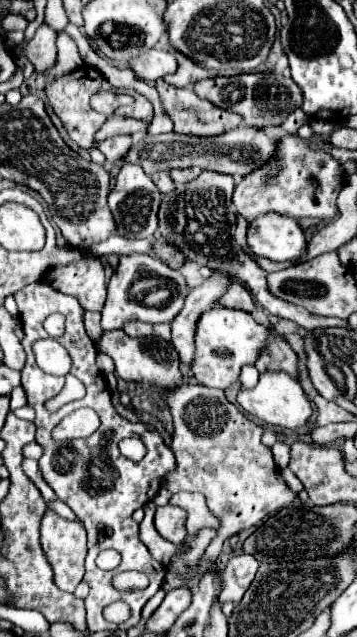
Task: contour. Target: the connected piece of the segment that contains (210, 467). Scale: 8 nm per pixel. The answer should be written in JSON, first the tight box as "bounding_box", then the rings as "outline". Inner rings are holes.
{"bounding_box":[165,383,297,569],"outline":[[[183,383],[165,399],[175,425],[169,447],[177,459],[177,469],[167,475],[165,489],[171,493],[203,493],[207,497],[209,511],[221,521],[217,537],[205,551],[201,563],[205,569],[217,559],[225,539],[237,535],[243,529],[260,525],[283,507],[291,505],[297,495],[281,477],[271,449],[261,443],[261,425],[251,421],[233,403],[229,403],[221,389],[211,389],[199,383]]]}

